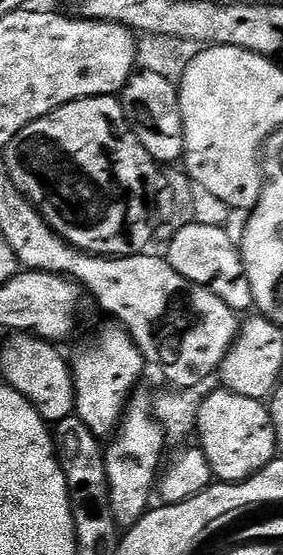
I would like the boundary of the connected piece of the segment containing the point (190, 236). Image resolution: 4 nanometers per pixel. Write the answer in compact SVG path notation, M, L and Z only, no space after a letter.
M191 222L171 238L164 256L181 276L188 278L188 282L196 282L212 290L212 294L216 294L216 298L223 300L233 312L246 314L254 308L252 286L246 277L239 245L235 237L233 240L226 232L227 229L220 225L206 226Z

